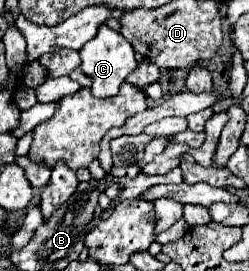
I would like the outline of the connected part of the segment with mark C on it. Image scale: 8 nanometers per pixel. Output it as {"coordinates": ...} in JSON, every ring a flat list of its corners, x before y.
{"coordinates":[[107,25,99,27,99,33,87,45,83,45,79,55,81,55,81,65,73,69,69,77,77,81,81,87,89,87,95,97,113,97,115,93,119,93,121,83,137,65,131,43,125,41,121,33,109,29]]}

